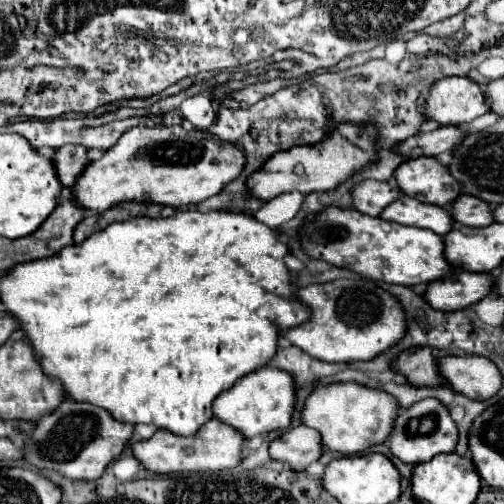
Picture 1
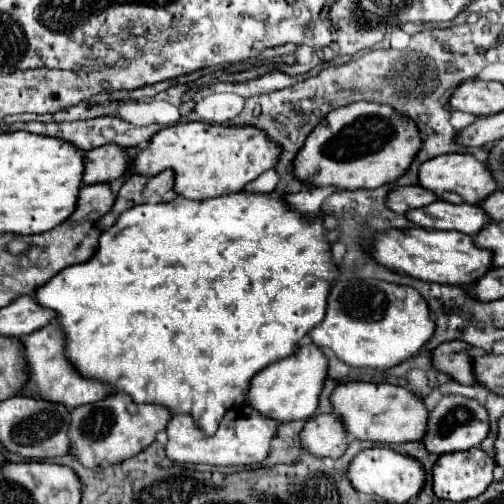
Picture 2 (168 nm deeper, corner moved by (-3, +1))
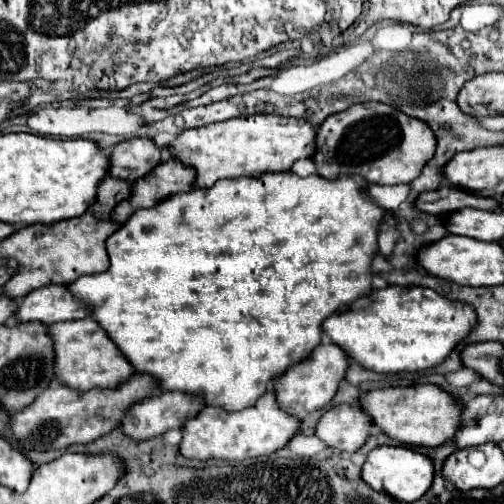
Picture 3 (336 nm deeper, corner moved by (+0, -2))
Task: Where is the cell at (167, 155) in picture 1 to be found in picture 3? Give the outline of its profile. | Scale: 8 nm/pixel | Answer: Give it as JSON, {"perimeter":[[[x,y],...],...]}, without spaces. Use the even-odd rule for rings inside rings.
{"perimeter":[[[252,115],[198,129],[186,129],[168,145],[168,151],[172,159],[178,159],[182,165],[188,165],[196,171],[194,187],[206,189],[218,179],[260,177],[272,171],[288,171],[296,159],[314,155],[314,137],[316,129],[302,119]]]}

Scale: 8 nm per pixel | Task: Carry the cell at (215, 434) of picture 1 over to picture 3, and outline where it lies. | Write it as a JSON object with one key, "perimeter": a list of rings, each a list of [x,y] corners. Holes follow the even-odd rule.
{"perimeter":[[[264,393],[256,405],[246,407],[238,413],[222,413],[222,409],[202,409],[194,419],[188,419],[182,427],[182,441],[180,453],[186,459],[210,461],[210,459],[224,459],[224,461],[244,461],[254,457],[272,455],[274,451],[282,449],[290,437],[298,431],[298,421],[288,413],[280,411],[276,405],[274,393]]]}

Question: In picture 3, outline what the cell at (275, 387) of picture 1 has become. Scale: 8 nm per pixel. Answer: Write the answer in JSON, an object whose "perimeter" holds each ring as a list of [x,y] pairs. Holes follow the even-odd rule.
{"perimeter":[[[320,343],[306,359],[298,361],[298,365],[290,365],[274,383],[274,393],[278,407],[290,413],[296,419],[302,419],[306,413],[322,409],[338,389],[340,379],[344,379],[348,365],[348,355],[334,343]]]}

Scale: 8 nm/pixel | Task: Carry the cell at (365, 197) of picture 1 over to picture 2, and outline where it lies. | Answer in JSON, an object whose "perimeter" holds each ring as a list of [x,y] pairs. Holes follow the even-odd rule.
{"perimeter":[[[403,186],[403,188],[395,188],[389,196],[387,196],[387,206],[393,210],[393,212],[399,212],[399,214],[405,214],[409,210],[415,210],[415,208],[425,208],[429,204],[437,202],[437,196],[423,188],[423,186]]]}

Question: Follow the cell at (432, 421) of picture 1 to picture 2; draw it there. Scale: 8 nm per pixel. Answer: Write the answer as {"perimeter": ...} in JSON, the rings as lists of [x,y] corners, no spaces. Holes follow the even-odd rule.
{"perimeter":[[[445,396],[431,412],[429,412],[429,428],[425,438],[421,440],[429,452],[435,454],[447,454],[447,452],[459,452],[469,450],[473,446],[479,446],[487,434],[489,434],[489,414],[485,406],[481,406],[473,398],[465,396]]]}

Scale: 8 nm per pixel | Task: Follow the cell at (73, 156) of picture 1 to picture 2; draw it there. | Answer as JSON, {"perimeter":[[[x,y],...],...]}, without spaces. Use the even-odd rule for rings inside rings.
{"perimeter":[[[107,144],[101,148],[93,148],[85,154],[83,184],[113,182],[129,172],[131,162],[133,162],[133,156],[121,146]]]}

